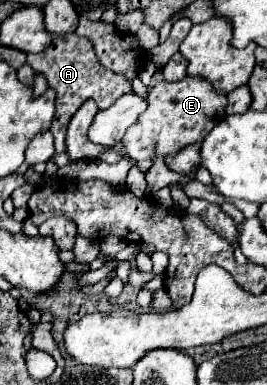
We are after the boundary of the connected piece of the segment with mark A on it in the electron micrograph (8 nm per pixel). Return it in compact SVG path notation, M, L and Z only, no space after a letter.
M78 34L52 38L52 44L44 52L28 56L28 64L32 66L34 74L42 74L48 80L48 86L56 92L56 114L50 126L50 132L54 134L55 153L64 153L64 134L66 134L68 122L74 116L74 112L82 106L82 102L92 98L96 106L102 110L114 104L116 98L120 98L122 94L132 92L132 84L126 82L122 74L114 74L112 70L106 70L98 62L92 42L86 38L80 38Z

